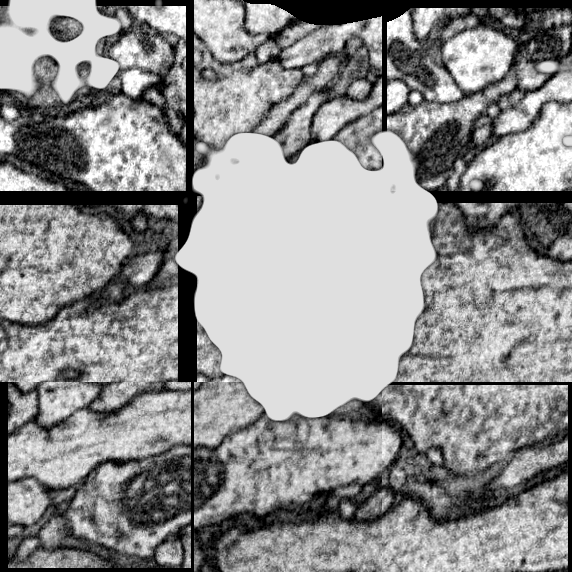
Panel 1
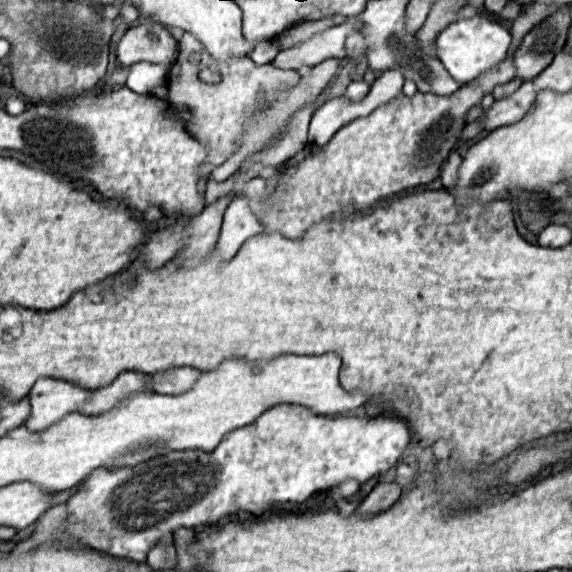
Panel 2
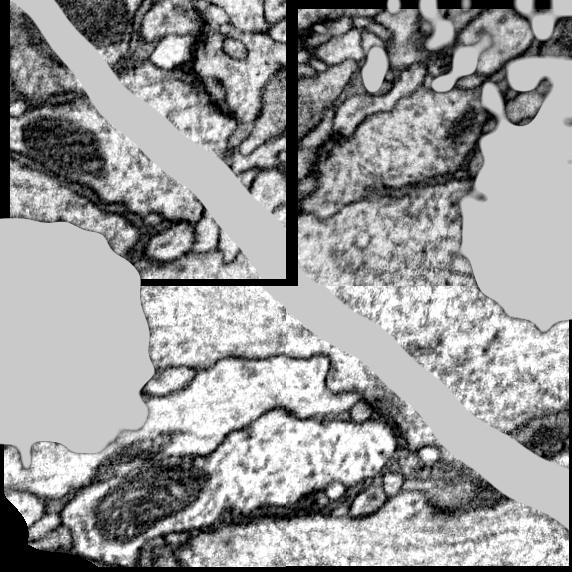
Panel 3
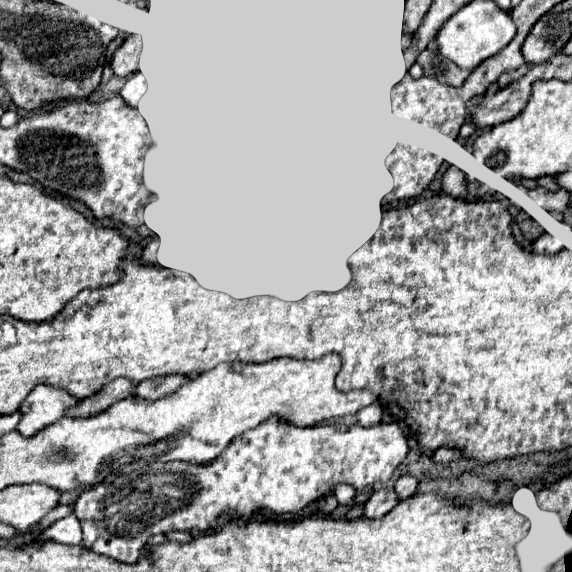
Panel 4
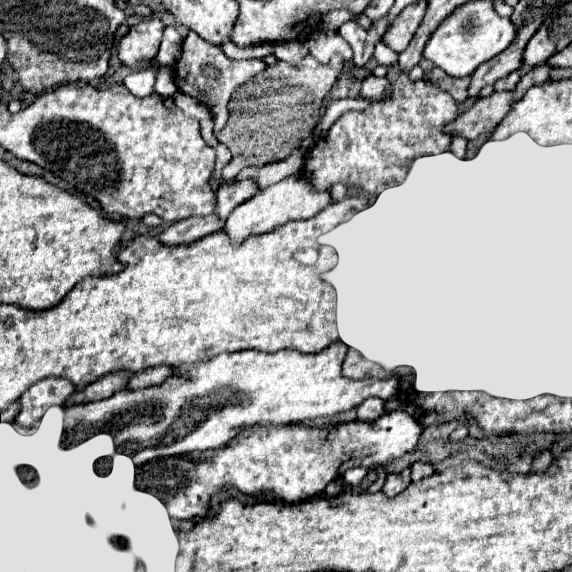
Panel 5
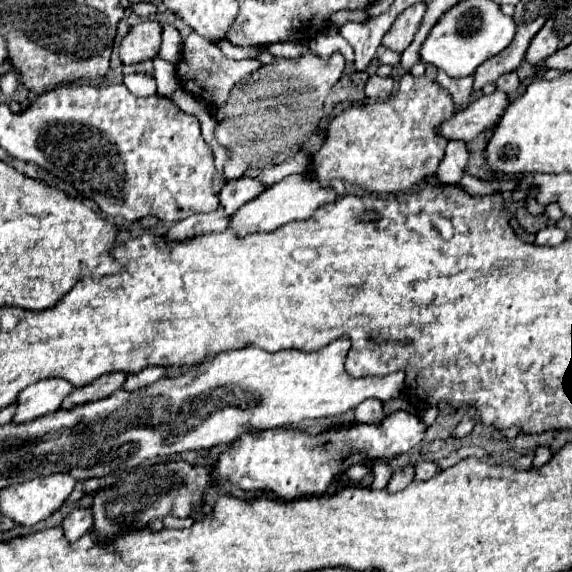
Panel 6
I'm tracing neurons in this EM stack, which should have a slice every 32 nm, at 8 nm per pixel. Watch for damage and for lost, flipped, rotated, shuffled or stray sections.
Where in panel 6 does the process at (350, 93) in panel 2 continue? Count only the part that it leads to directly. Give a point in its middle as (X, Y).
(378, 89)

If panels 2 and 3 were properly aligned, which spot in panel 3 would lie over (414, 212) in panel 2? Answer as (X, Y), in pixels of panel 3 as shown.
(444, 199)

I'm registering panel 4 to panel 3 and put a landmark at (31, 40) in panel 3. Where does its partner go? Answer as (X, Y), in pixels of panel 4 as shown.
(25, 49)

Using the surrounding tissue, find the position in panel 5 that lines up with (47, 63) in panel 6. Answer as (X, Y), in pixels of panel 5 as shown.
(47, 63)

